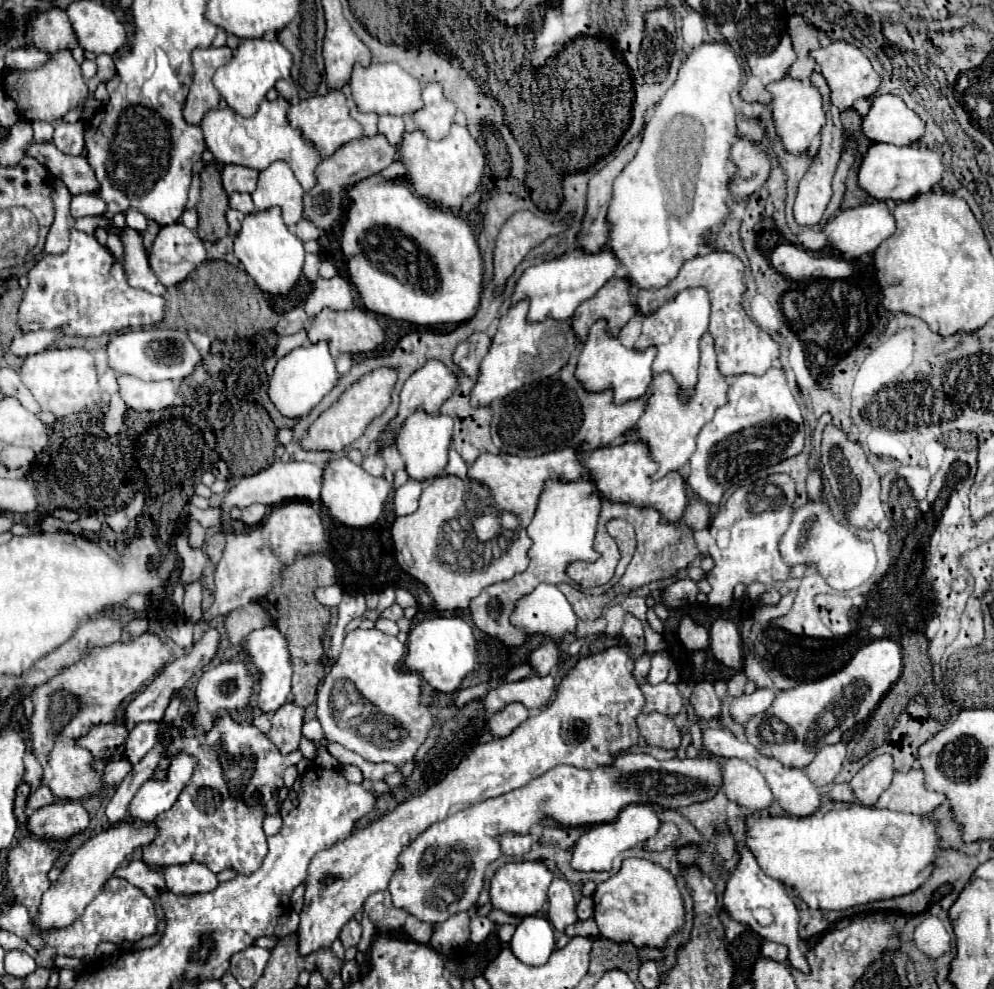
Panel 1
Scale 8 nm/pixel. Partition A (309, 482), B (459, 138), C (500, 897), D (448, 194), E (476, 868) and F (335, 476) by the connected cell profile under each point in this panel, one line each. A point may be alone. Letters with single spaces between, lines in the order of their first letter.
A
B D
C
E
F

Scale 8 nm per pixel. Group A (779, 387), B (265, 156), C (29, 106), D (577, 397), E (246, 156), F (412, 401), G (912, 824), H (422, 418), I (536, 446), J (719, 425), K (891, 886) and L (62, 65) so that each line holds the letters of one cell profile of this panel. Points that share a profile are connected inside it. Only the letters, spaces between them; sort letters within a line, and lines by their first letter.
A J
B E
C L
D I
F
G K
H

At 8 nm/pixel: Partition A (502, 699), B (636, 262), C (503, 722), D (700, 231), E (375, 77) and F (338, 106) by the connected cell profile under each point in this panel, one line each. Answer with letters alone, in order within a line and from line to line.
A
B D
C
E
F

